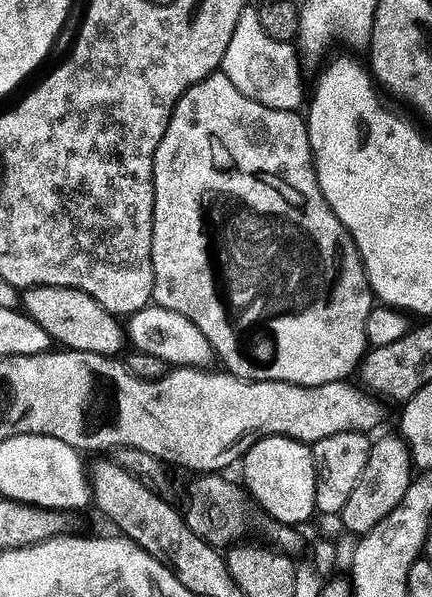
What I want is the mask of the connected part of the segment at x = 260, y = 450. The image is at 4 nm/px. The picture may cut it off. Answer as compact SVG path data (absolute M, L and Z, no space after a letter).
M269 437L260 443L256 443L256 447L248 450L240 462L241 469L243 477L241 480L247 490L250 488L249 496L256 502L258 509L260 507L267 513L267 518L271 522L302 527L305 521L310 521L316 517L316 463L311 446L287 437Z

